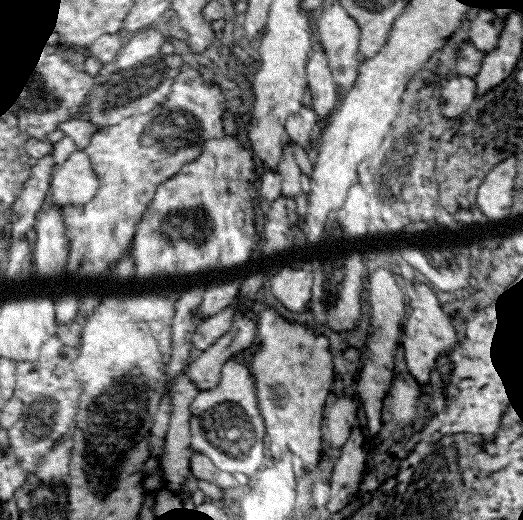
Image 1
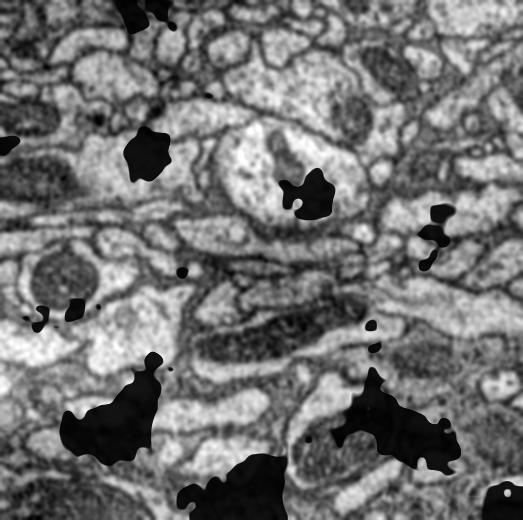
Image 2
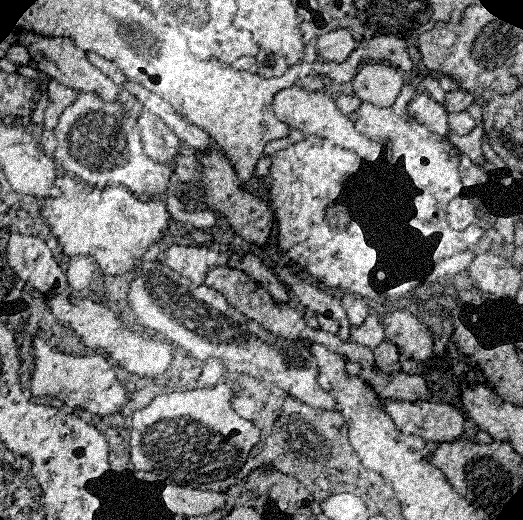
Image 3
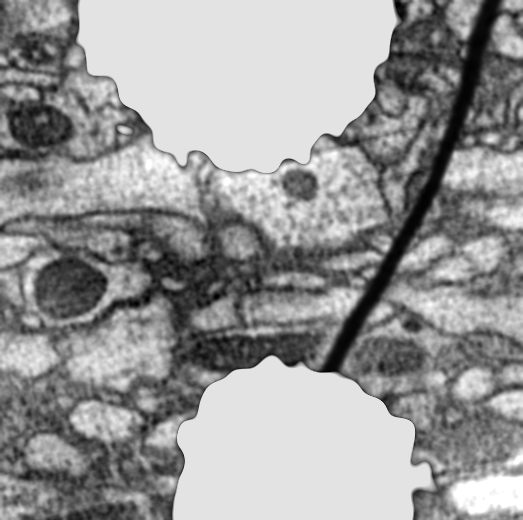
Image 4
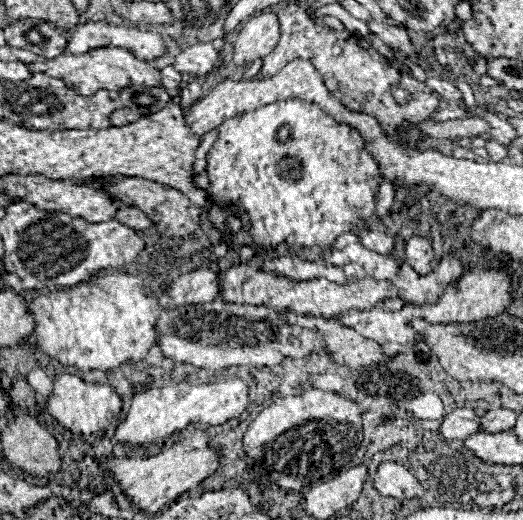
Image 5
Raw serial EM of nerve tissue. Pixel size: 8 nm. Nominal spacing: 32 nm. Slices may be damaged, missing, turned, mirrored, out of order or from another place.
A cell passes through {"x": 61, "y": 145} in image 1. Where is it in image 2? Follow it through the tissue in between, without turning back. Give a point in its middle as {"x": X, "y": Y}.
{"x": 313, "y": 28}

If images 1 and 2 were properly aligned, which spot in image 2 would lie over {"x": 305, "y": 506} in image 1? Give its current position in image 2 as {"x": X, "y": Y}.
{"x": 54, "y": 375}

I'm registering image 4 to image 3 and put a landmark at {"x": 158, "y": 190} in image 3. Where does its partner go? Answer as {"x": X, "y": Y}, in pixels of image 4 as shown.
{"x": 147, "y": 283}

